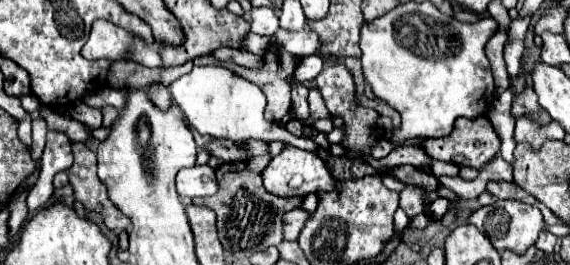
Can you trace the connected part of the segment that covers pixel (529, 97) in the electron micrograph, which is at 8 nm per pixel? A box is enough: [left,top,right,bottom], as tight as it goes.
[512,87,540,119]

